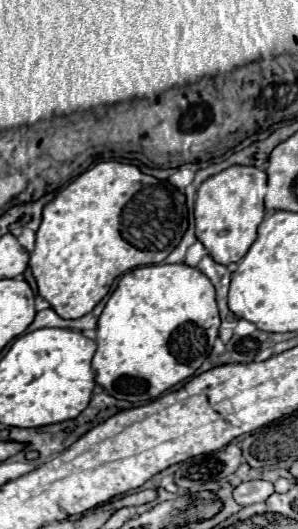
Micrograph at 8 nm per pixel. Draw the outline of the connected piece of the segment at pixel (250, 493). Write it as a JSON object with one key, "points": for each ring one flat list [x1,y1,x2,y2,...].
{"points":[[247,481,241,483,239,487,235,487,235,501,241,505,253,505,253,503,261,503,265,499,269,499,275,493,273,483,269,481]]}

